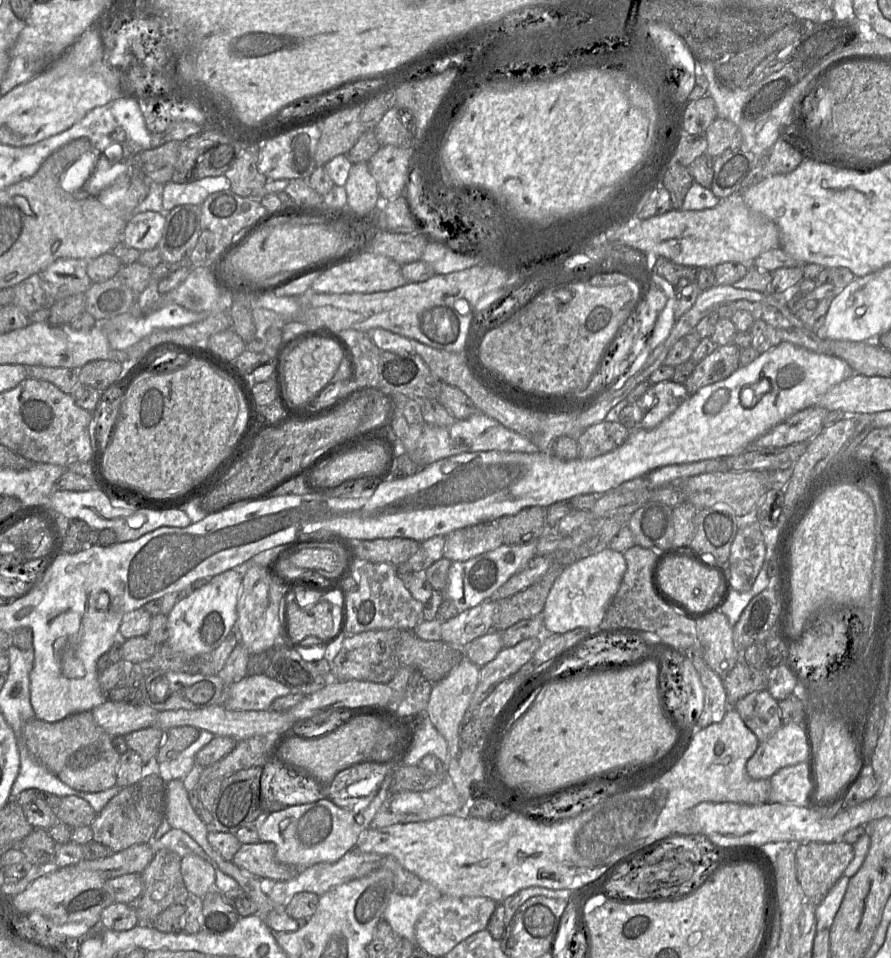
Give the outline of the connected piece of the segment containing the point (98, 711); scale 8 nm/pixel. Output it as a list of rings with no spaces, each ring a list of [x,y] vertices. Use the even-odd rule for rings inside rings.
[[[106,700],[92,710],[95,722],[111,737],[126,736],[157,723],[159,711],[146,705]]]

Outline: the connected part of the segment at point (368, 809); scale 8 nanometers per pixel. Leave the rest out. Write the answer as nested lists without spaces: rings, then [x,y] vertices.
[[[364,788],[356,798],[344,799],[346,803],[366,802],[366,806],[356,809],[348,806],[339,807],[330,800],[286,807],[263,817],[258,823],[261,842],[271,842],[276,846],[276,860],[280,863],[305,869],[318,863],[334,863],[347,852],[354,849],[360,835],[370,824],[383,802],[390,797],[385,789],[378,789],[373,799],[362,795]]]

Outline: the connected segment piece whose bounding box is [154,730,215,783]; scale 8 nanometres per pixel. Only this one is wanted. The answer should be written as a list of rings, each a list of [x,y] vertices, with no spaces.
[[[200,730],[198,739],[183,750],[174,760],[155,765],[155,771],[166,782],[173,779],[182,780],[195,765],[197,752],[208,744],[214,734],[207,730]]]

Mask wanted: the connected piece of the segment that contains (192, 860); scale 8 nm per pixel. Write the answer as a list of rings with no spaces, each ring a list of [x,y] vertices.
[[[189,854],[181,859],[181,874],[189,894],[200,898],[207,893],[216,891],[215,871],[204,858]]]

